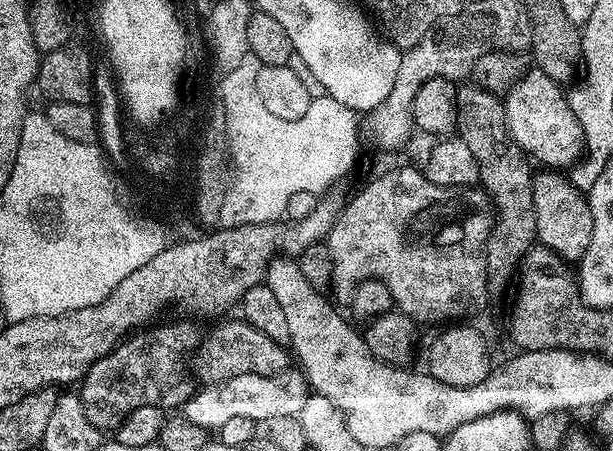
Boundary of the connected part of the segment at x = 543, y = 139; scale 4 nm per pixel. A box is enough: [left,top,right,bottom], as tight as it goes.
[502,68,584,168]

